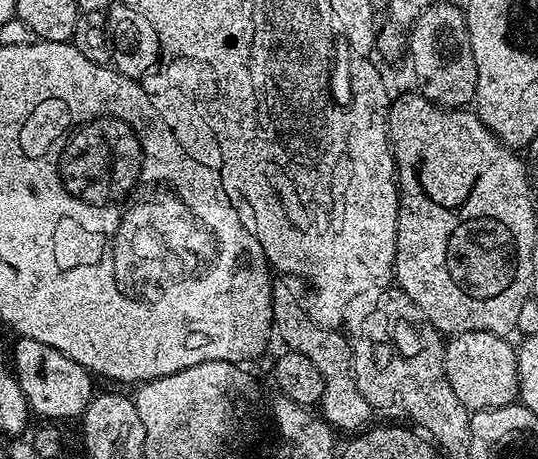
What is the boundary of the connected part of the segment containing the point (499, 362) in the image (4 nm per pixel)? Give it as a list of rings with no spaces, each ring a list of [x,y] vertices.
[[[469,331],[453,336],[446,343],[444,365],[452,393],[460,397],[471,413],[500,409],[518,399],[518,352],[509,338],[487,331]]]

